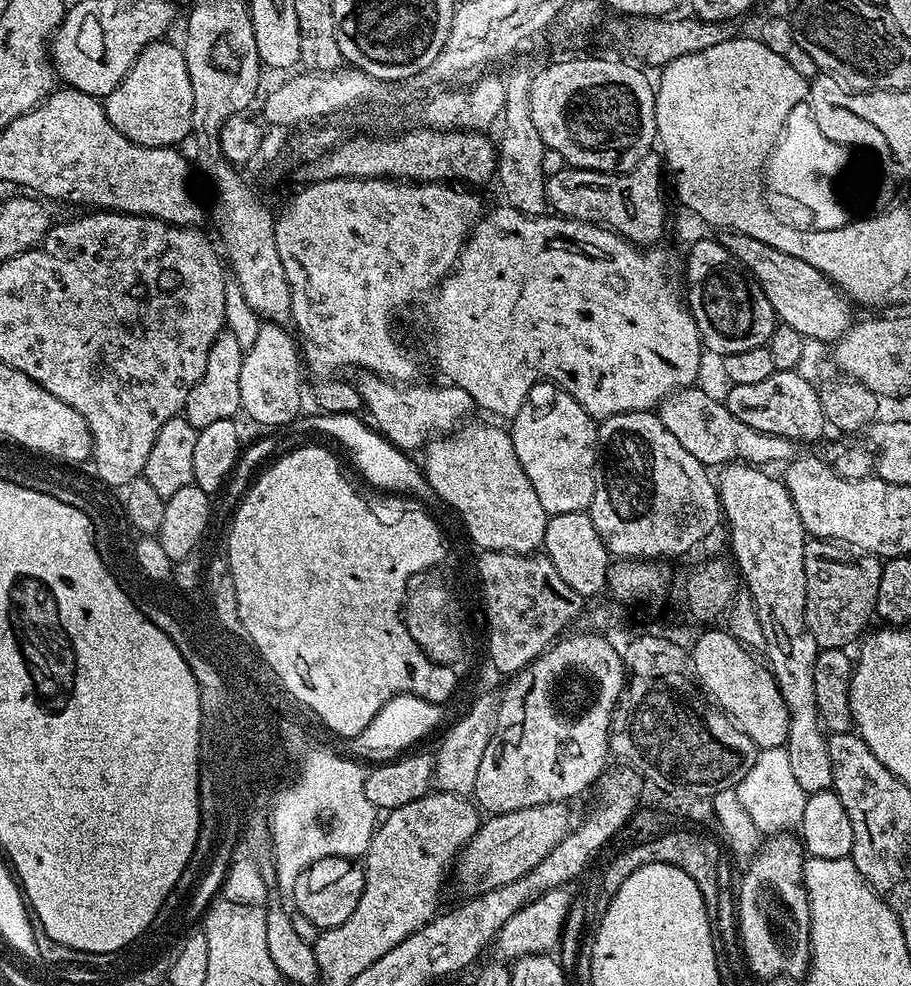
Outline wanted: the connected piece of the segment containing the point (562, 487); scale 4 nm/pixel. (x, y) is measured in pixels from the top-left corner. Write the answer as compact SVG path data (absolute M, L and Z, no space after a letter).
M541 382L529 390L527 400L518 414L511 417L510 424L514 454L518 454L518 462L522 462L526 478L530 478L530 486L534 486L538 502L542 502L542 510L546 510L549 516L588 512L598 483L598 424L593 416L582 410L580 403L563 388L551 382Z

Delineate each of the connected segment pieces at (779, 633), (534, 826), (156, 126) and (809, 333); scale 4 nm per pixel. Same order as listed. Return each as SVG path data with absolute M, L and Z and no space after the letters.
M733 462L723 469L724 472L718 476L718 491L720 494L720 506L722 509L723 519L726 521L727 530L731 536L730 556L734 561L735 567L744 575L742 580L743 587L748 588L750 595L753 596L754 606L758 614L758 621L761 622L762 632L765 635L765 646L763 655L768 655L766 659L767 667L770 669L772 677L776 679L782 698L786 702L786 710L788 711L788 742L787 749L790 754L791 772L794 773L795 781L802 786L802 790L807 794L814 792L826 792L832 788L834 782L834 766L830 762L830 750L828 749L828 736L825 729L820 723L820 715L818 714L818 706L814 698L814 662L816 661L817 646L814 642L814 634L810 634L810 628L806 626L806 570L804 569L804 545L806 543L806 533L802 526L802 518L798 518L798 510L794 510L794 502L790 498L788 488L784 485L783 479L771 476L771 471L765 470L763 467L755 464L745 464L743 462Z
M565 801L543 803L522 810L493 813L480 825L470 842L463 848L454 865L454 876L462 881L466 894L476 895L490 889L500 889L525 876L542 862L562 838L572 831L571 808Z
M163 39L146 46L126 78L102 100L106 118L114 122L114 130L130 138L130 142L138 142L138 146L171 148L191 134L194 97L190 73L181 45L168 43Z
M724 230L719 233L718 239L734 258L738 258L738 262L742 262L742 266L746 266L758 286L762 286L766 298L770 298L770 306L774 306L779 323L794 326L794 330L798 330L798 334L802 334L809 341L836 342L852 327L853 305L848 297L828 276L814 270L810 262L802 262L802 258L794 258L790 252L774 250L774 246L767 240L758 242L758 238L750 238L741 232Z

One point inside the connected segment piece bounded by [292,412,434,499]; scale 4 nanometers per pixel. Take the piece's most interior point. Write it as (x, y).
(380, 463)

